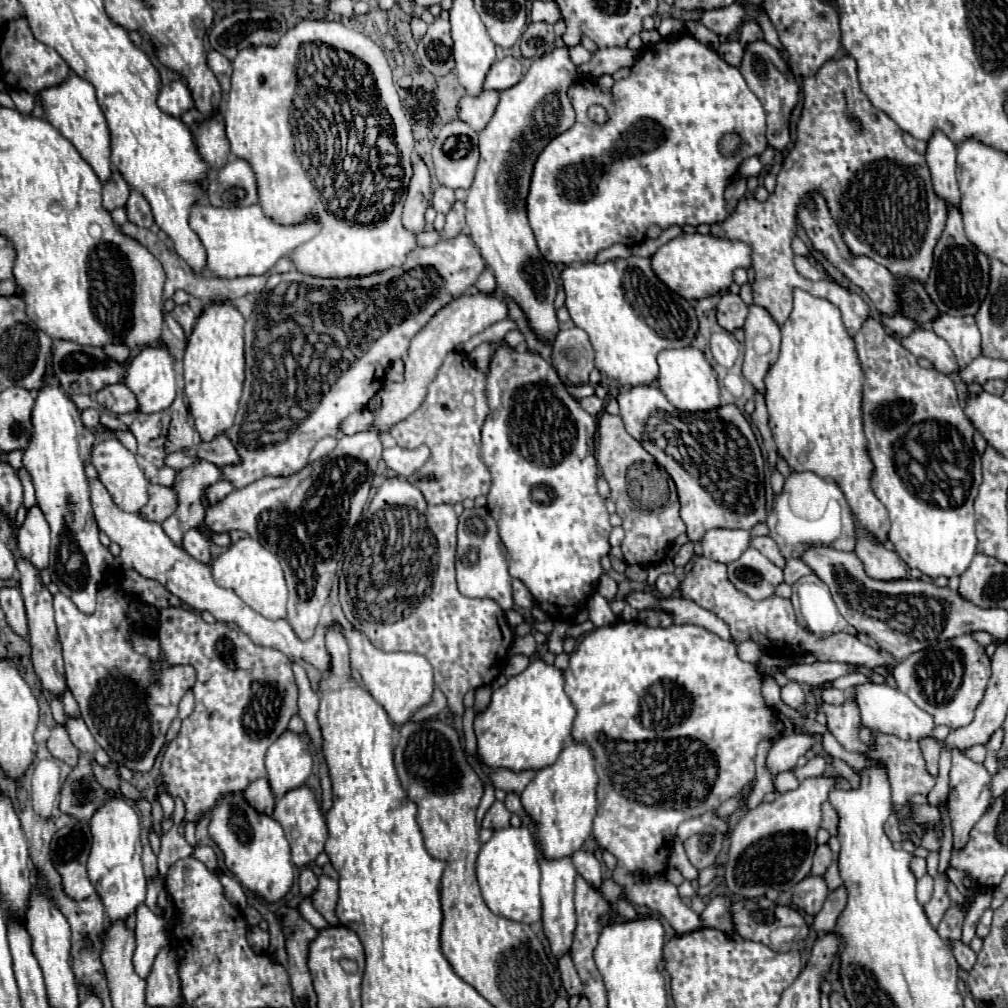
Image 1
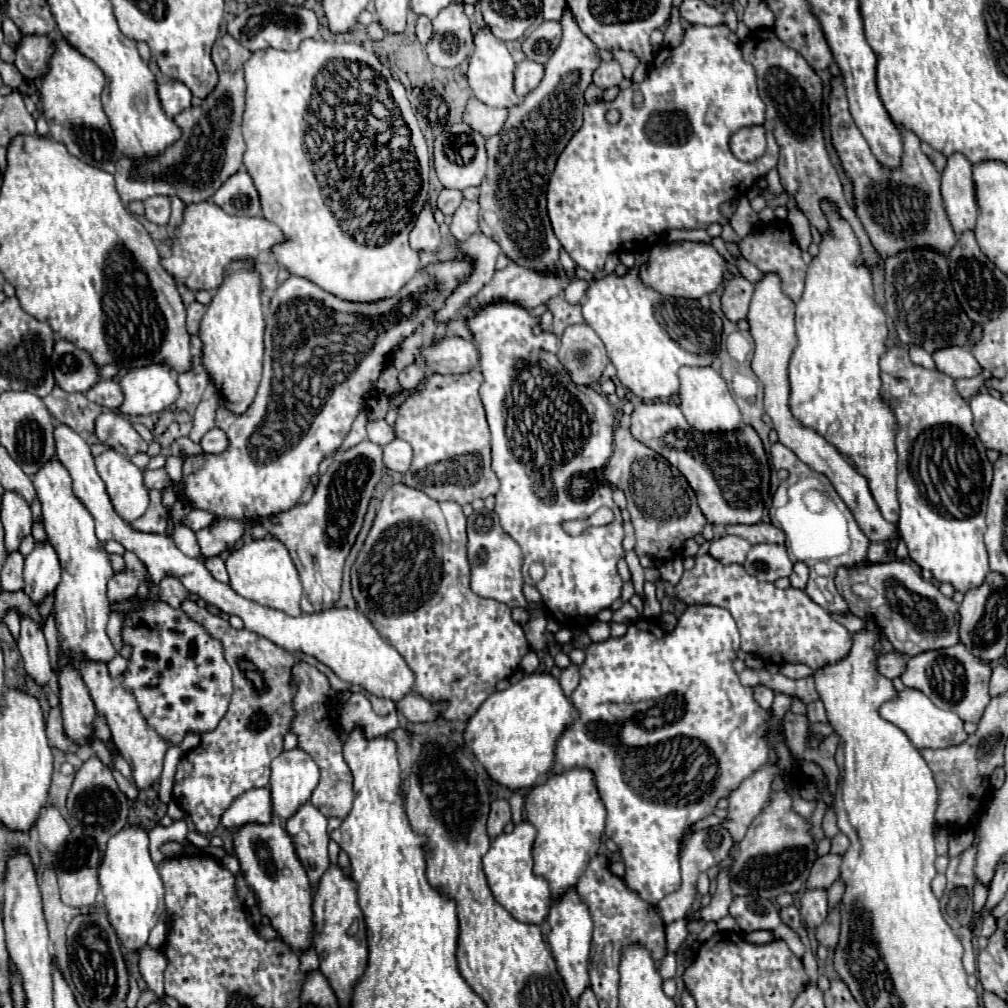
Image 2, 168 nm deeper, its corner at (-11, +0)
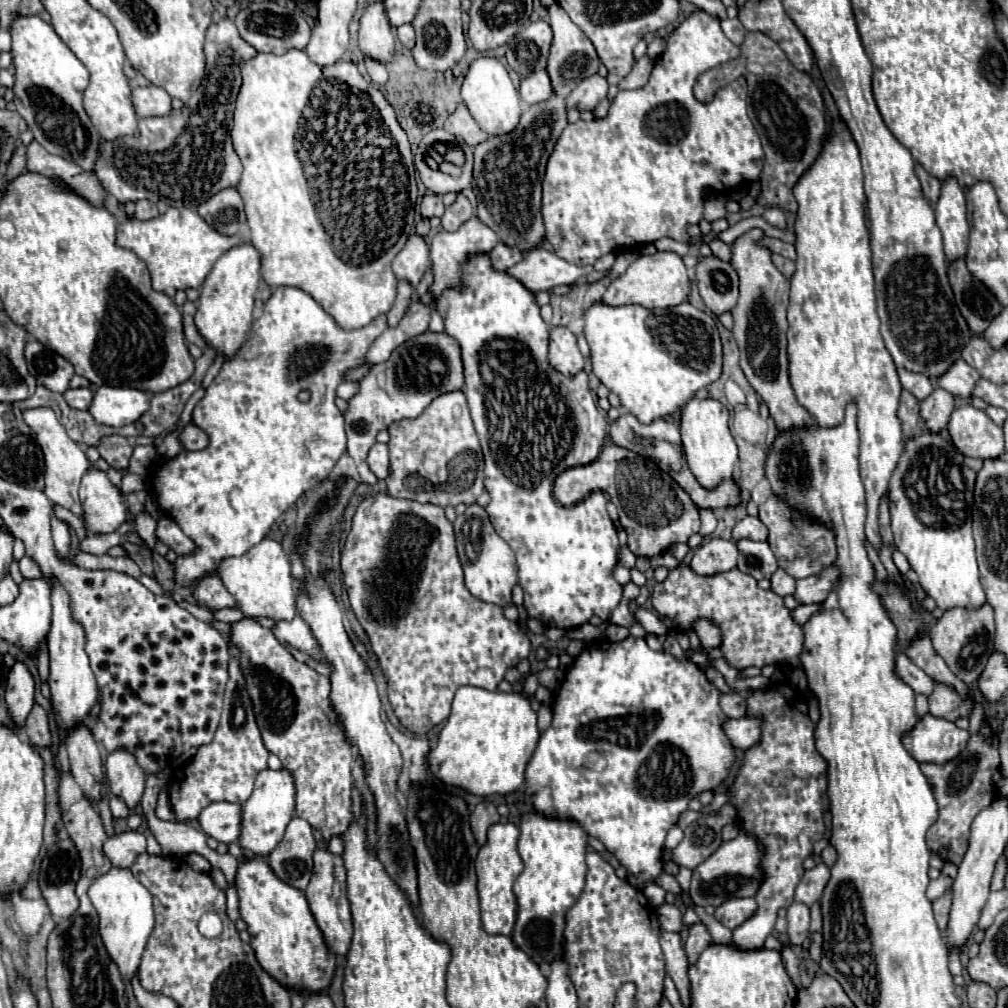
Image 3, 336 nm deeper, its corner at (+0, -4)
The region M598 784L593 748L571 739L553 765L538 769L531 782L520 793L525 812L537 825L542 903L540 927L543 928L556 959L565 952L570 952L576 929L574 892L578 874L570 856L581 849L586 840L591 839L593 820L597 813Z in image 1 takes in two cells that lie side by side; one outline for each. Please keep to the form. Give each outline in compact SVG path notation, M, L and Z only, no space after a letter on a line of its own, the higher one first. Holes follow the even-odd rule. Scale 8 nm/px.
M570 740L553 765L538 769L531 782L520 793L521 804L537 825L539 855L547 859L571 856L591 839L593 820L597 813L595 753L585 743Z
M538 856L541 873L540 894L542 903L542 922L544 935L549 940L550 948L556 959L565 952L570 952L573 935L576 929L576 913L574 908L575 880L578 876L570 856L547 859Z

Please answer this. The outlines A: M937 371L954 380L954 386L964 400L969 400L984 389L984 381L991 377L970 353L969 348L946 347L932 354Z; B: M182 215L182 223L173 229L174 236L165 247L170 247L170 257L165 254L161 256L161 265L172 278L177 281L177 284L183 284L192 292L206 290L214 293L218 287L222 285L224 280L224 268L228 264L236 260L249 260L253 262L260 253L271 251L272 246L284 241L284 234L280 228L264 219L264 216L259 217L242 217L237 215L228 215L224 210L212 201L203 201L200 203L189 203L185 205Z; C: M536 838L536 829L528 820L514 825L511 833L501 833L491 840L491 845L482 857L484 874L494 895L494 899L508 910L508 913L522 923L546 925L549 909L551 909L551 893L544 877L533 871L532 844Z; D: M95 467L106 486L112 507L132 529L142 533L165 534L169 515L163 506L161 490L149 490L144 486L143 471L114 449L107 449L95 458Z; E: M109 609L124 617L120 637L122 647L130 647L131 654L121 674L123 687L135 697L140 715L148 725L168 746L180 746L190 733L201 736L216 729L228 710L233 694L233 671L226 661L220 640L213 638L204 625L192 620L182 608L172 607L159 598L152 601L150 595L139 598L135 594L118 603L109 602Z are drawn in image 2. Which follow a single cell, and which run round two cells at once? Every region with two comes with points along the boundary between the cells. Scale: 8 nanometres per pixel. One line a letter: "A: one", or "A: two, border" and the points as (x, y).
A: two, border (983, 372), (975, 376), (957, 378), (955, 380)
B: one
C: one
D: two, border (149, 490), (147, 509), (138, 518), (128, 523)
E: one

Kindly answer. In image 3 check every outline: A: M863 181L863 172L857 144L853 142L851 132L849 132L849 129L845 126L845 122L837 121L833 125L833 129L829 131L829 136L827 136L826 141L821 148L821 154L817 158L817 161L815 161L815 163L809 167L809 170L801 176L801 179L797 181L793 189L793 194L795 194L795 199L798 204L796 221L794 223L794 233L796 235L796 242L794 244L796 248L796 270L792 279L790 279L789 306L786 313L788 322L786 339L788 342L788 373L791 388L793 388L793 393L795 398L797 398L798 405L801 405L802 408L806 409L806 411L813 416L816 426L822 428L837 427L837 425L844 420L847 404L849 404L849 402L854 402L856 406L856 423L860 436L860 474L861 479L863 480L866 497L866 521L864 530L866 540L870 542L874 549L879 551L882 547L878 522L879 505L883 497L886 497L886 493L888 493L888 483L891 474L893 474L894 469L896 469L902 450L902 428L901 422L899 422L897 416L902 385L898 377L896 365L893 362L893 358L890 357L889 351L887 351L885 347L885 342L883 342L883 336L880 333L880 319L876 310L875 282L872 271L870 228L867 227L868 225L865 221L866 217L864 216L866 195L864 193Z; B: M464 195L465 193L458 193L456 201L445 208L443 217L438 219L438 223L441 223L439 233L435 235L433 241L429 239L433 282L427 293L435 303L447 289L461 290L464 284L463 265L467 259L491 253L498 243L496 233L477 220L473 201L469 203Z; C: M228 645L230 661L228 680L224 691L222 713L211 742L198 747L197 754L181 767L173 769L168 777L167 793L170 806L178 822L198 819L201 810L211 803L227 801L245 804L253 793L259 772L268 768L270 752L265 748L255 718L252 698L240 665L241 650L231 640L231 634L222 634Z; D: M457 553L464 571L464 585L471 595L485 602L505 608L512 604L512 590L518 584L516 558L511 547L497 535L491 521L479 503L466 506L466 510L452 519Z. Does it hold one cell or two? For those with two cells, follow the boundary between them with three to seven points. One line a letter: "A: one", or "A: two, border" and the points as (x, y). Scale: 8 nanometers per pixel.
A: one
B: two, border (475, 216), (473, 215), (455, 230), (449, 231), (439, 228)
C: one
D: one

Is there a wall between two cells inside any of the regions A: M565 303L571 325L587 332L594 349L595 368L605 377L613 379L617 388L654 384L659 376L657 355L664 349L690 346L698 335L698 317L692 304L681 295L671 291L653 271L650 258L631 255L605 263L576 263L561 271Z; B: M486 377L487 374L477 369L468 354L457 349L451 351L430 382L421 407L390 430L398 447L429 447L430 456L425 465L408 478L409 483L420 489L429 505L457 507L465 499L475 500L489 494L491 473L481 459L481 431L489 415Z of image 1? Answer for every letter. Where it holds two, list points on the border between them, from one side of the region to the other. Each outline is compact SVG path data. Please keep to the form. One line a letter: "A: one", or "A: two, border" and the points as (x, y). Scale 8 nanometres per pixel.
A: one
B: one

